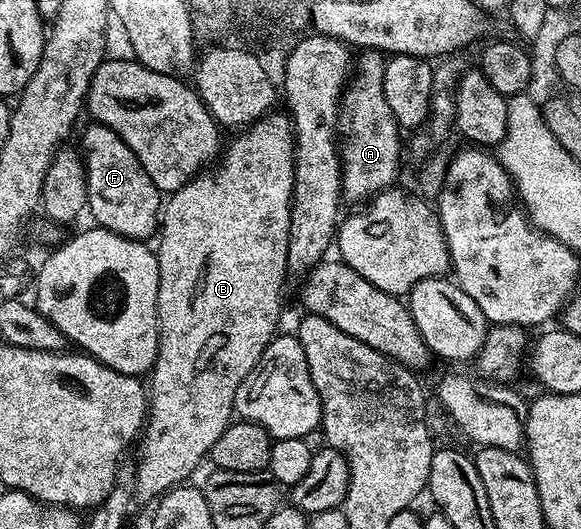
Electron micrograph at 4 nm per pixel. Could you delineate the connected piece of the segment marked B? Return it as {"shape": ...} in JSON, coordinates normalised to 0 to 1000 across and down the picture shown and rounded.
{"shape":[[[468,208],[454,217],[448,225],[437,229],[434,234],[422,240],[418,246],[408,248],[406,259],[399,267],[391,267],[389,278],[384,282],[382,293],[377,297],[375,308],[363,319],[365,333],[355,333],[356,329],[336,331],[330,340],[324,340],[317,350],[301,363],[294,365],[281,380],[279,386],[279,406],[272,425],[272,456],[275,463],[267,463],[265,474],[272,488],[272,510],[275,512],[275,524],[272,526],[272,609],[275,611],[275,645],[272,647],[272,669],[269,671],[269,690],[263,692],[258,705],[258,762],[255,766],[255,784],[251,788],[251,807],[244,817],[244,830],[239,834],[241,839],[241,871],[234,877],[234,907],[231,905],[231,930],[236,940],[241,938],[248,945],[267,947],[270,941],[282,936],[284,930],[293,922],[315,917],[317,907],[337,883],[343,881],[349,870],[363,856],[368,836],[375,836],[375,828],[382,828],[382,820],[392,809],[394,802],[401,800],[403,794],[403,752],[406,750],[406,739],[410,730],[423,715],[423,707],[430,707],[430,699],[437,699],[437,692],[451,677],[451,669],[458,662],[458,654],[468,643],[470,635],[477,633],[478,622],[475,620],[482,612],[482,558],[489,552],[489,522],[497,520],[496,510],[496,459],[499,457],[499,420],[503,418],[503,361],[506,359],[506,306],[509,304],[509,268],[506,263],[506,251],[503,248],[501,225],[487,210],[477,212]]]}

